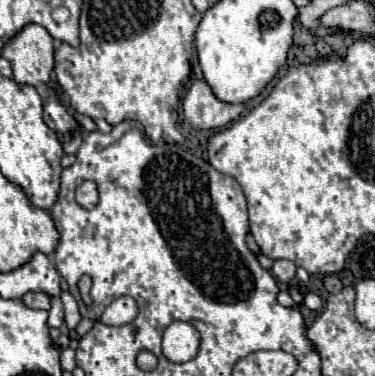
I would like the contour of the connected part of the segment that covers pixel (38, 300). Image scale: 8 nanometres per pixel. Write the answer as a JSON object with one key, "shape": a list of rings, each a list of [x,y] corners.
{"shape":[[[27,292],[27,296],[23,296],[23,302],[29,308],[43,308],[43,310],[51,308],[51,296],[47,296],[43,292]]]}

